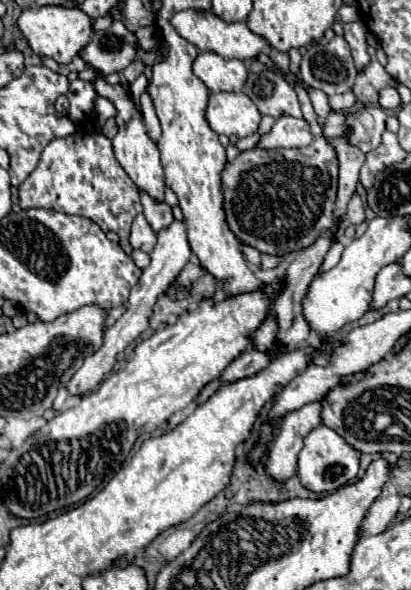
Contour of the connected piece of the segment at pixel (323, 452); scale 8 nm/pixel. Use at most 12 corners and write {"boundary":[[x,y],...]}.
{"boundary":[[318,425],[298,457],[300,483],[332,493],[354,481],[358,453]]}

